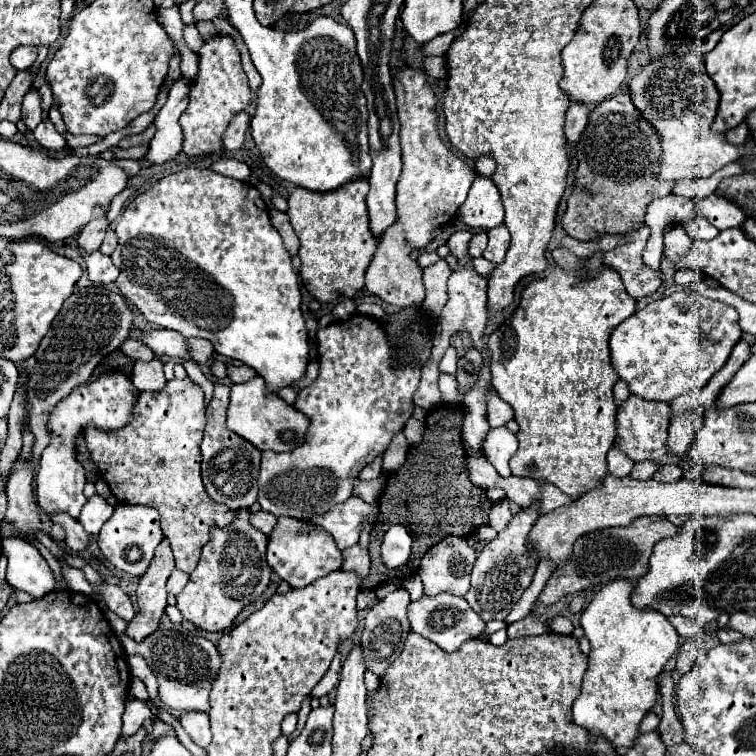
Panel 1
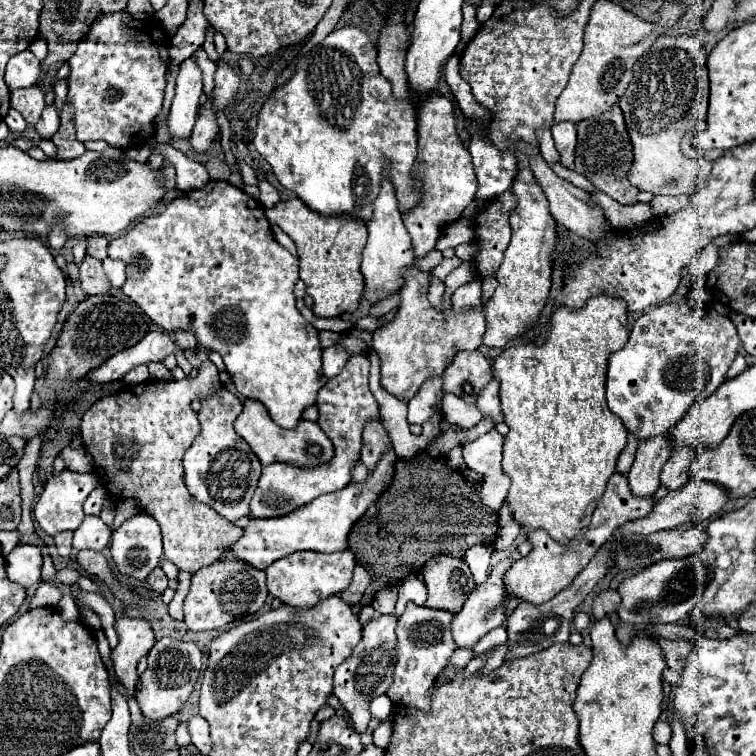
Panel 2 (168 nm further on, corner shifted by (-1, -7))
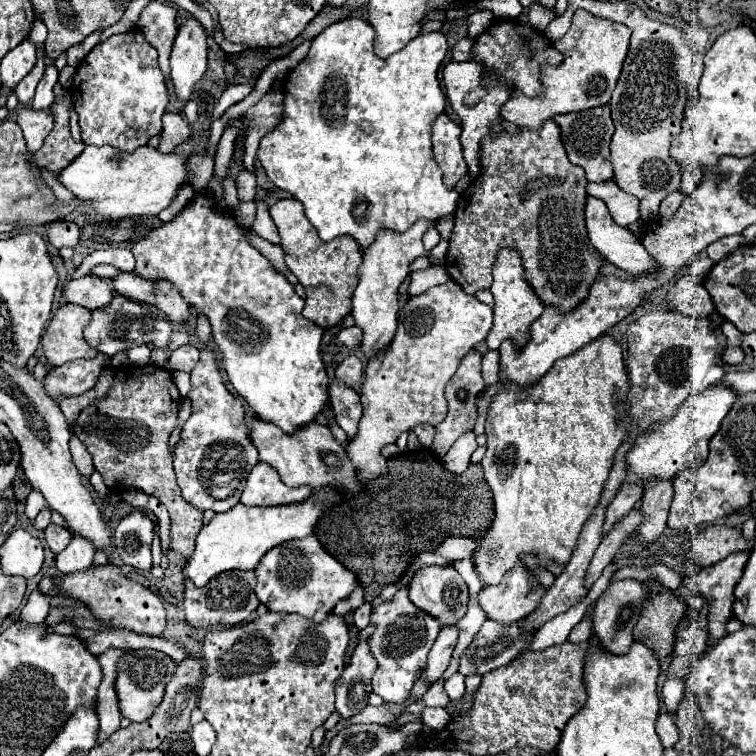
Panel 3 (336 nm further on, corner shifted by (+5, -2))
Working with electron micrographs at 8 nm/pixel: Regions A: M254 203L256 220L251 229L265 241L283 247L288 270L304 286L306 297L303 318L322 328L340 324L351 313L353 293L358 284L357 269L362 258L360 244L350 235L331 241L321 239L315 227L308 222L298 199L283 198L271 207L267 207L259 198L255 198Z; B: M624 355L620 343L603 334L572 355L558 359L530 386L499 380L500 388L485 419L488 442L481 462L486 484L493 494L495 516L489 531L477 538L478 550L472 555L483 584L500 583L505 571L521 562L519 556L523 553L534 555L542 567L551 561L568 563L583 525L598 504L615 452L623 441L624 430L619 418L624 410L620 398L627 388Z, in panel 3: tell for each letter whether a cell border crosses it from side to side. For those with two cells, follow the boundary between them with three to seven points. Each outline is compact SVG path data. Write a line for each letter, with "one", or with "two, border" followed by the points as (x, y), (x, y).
A: two, border (269, 207), (268, 212), (280, 239), (279, 243)
B: one

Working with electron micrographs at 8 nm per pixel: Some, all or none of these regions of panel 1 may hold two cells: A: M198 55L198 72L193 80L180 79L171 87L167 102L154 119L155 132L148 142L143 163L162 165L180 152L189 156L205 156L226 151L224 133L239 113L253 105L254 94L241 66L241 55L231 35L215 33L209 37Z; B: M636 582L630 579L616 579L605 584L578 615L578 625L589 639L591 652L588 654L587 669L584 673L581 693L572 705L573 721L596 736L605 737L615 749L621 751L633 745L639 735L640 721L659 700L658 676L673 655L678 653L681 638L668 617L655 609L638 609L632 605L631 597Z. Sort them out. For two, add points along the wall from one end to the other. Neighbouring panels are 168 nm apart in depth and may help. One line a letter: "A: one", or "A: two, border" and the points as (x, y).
A: two, border (190, 80), (187, 96), (188, 102), (178, 120), (183, 138), (181, 144), (182, 151)
B: one

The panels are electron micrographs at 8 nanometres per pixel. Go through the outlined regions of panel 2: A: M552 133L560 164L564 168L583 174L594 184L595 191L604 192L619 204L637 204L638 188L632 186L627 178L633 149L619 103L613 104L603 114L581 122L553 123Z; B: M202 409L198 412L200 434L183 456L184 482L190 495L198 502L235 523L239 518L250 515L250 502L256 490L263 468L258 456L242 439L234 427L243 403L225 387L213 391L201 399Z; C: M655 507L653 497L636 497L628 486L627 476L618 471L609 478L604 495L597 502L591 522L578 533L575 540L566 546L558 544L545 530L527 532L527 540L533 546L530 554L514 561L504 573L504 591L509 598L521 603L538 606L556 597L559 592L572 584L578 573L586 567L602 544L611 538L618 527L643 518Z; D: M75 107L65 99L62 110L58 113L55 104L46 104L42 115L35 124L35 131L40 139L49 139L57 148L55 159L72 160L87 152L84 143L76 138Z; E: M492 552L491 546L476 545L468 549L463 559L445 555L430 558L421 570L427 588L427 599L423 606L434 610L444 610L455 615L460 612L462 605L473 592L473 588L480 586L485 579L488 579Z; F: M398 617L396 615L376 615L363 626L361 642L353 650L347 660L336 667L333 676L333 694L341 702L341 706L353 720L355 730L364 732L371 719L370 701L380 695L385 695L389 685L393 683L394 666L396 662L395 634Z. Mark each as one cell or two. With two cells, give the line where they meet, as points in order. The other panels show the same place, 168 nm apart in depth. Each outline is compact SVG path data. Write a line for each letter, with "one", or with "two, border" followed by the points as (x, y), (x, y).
A: two, border (576, 123), (575, 146), (573, 169)
B: one
C: one
D: two, border (59, 113), (58, 127), (48, 138)
E: two, border (463, 559), (470, 572), (476, 585)
F: one

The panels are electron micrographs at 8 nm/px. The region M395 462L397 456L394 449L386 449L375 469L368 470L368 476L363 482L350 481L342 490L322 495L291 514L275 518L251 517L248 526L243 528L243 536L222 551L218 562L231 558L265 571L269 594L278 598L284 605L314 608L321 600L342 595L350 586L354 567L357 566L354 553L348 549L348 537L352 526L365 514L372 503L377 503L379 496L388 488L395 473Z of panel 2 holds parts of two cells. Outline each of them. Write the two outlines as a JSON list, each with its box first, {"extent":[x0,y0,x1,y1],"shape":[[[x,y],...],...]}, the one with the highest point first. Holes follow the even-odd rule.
[{"extent":[218,449,397,571],"shape":[[[386,449],[375,469],[368,470],[368,476],[363,482],[350,481],[342,490],[322,495],[291,514],[275,518],[251,517],[248,526],[243,528],[243,536],[222,551],[218,562],[231,558],[241,560],[258,570],[266,571],[270,564],[294,552],[346,551],[352,526],[365,514],[372,503],[377,503],[379,496],[388,488],[395,473],[395,462],[397,462],[397,456],[394,449]]]},{"extent":[266,549,357,608],"shape":[[[350,549],[332,553],[313,550],[294,552],[266,568],[267,590],[284,605],[314,608],[321,600],[345,593],[352,581],[355,566],[357,561]]]}]

